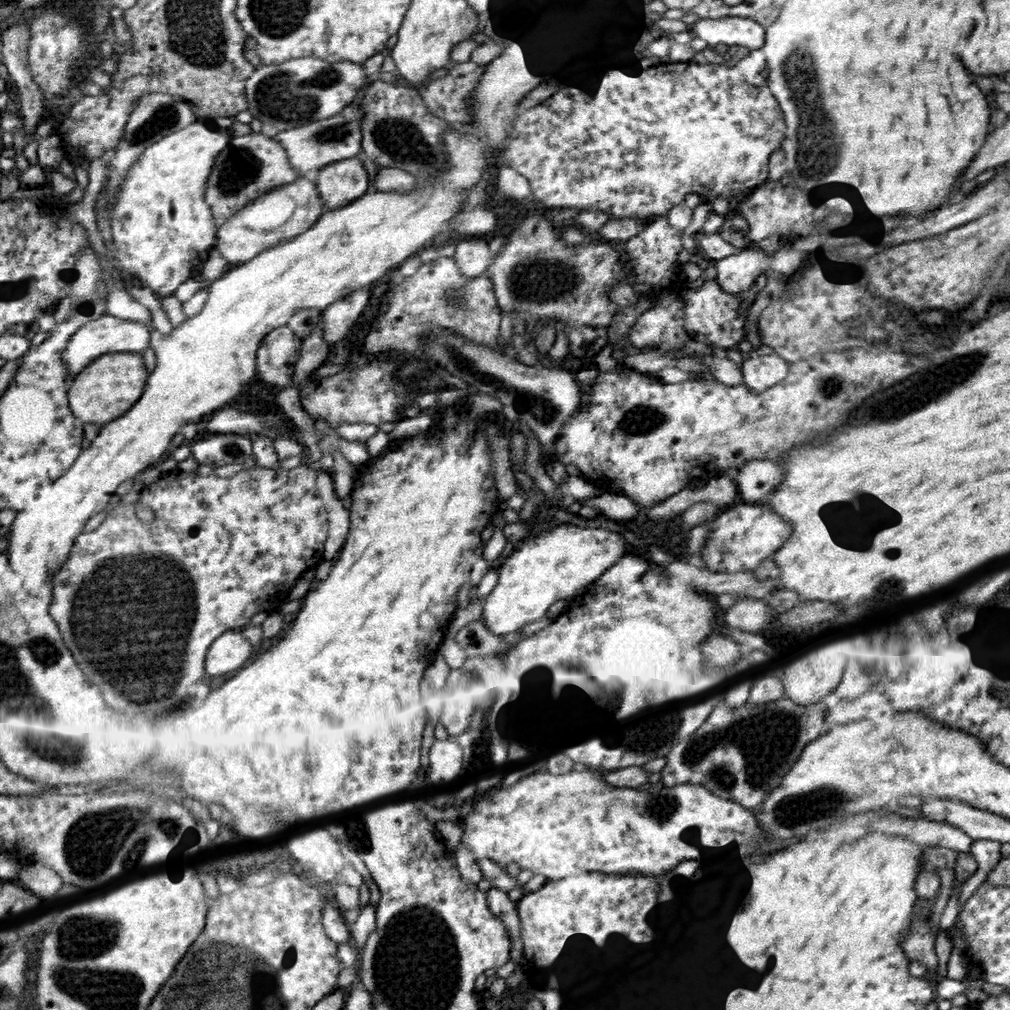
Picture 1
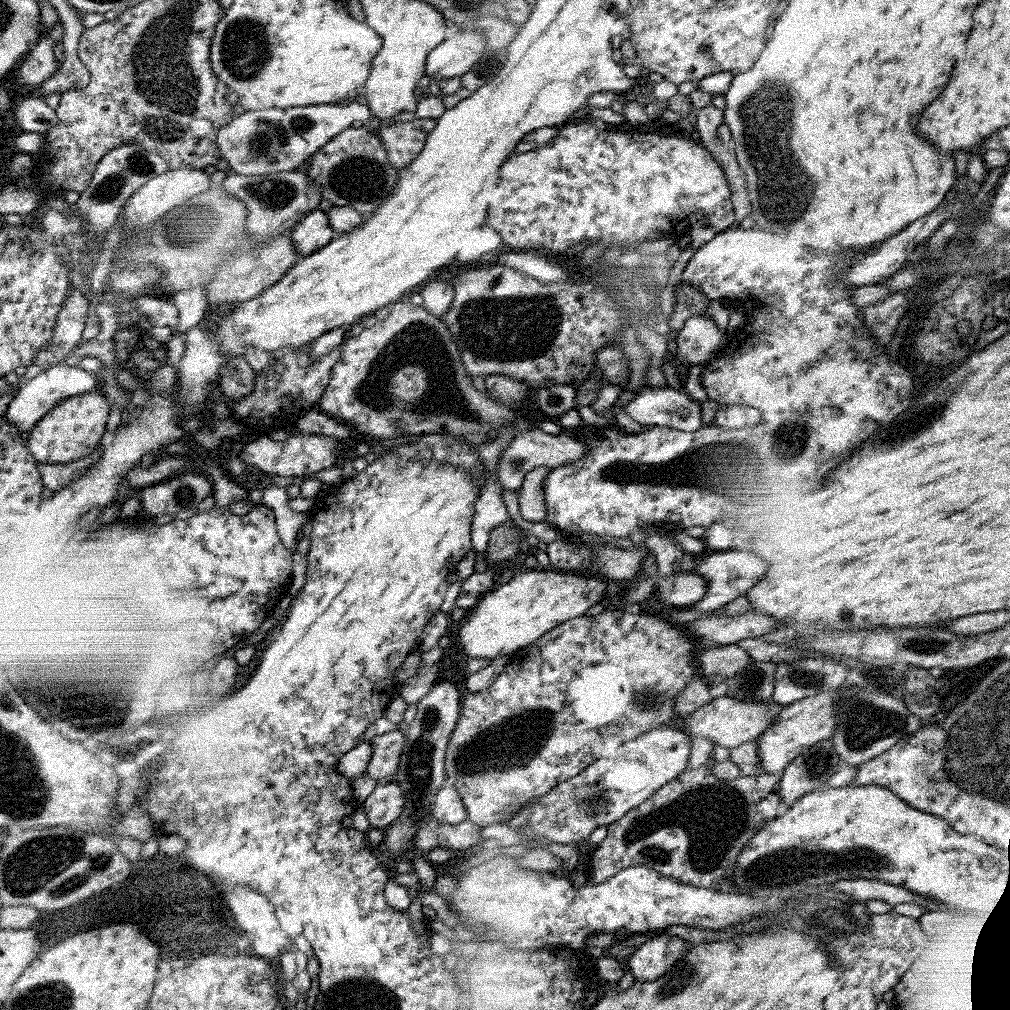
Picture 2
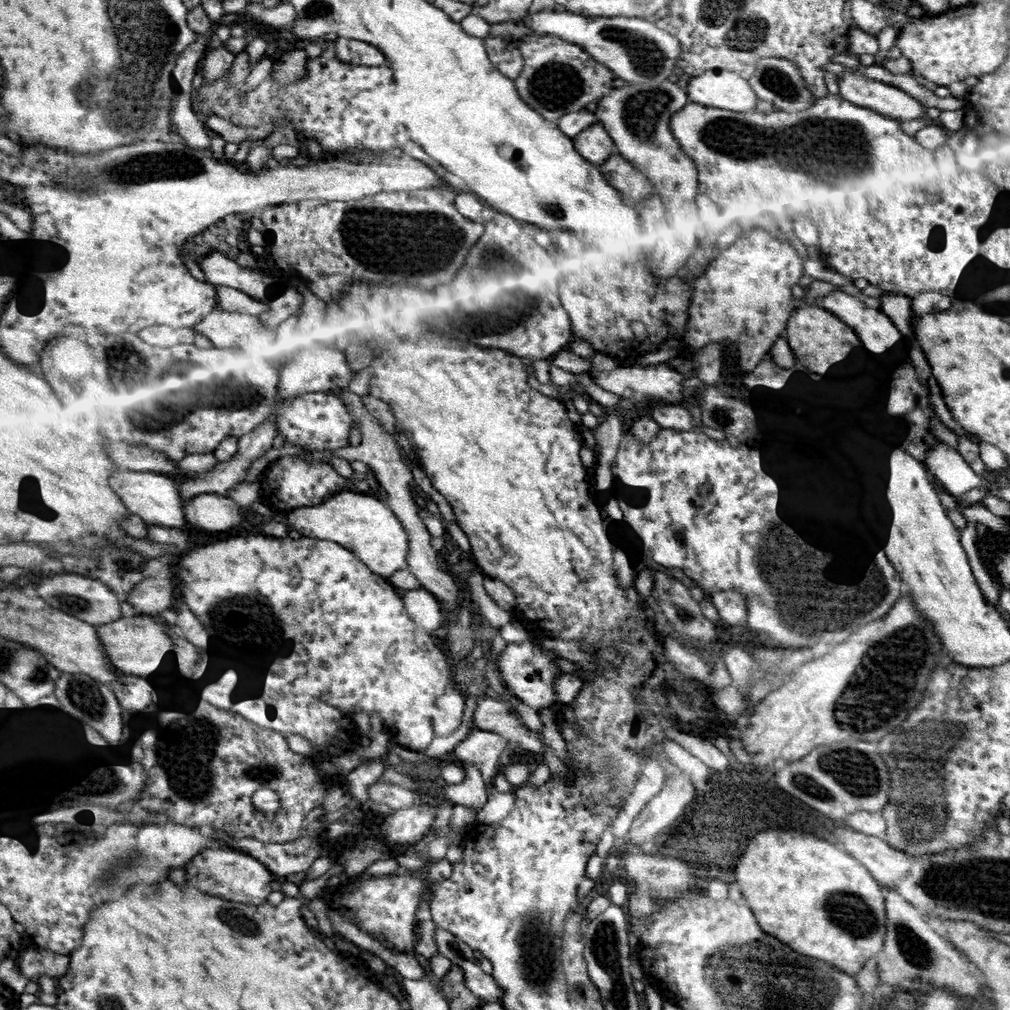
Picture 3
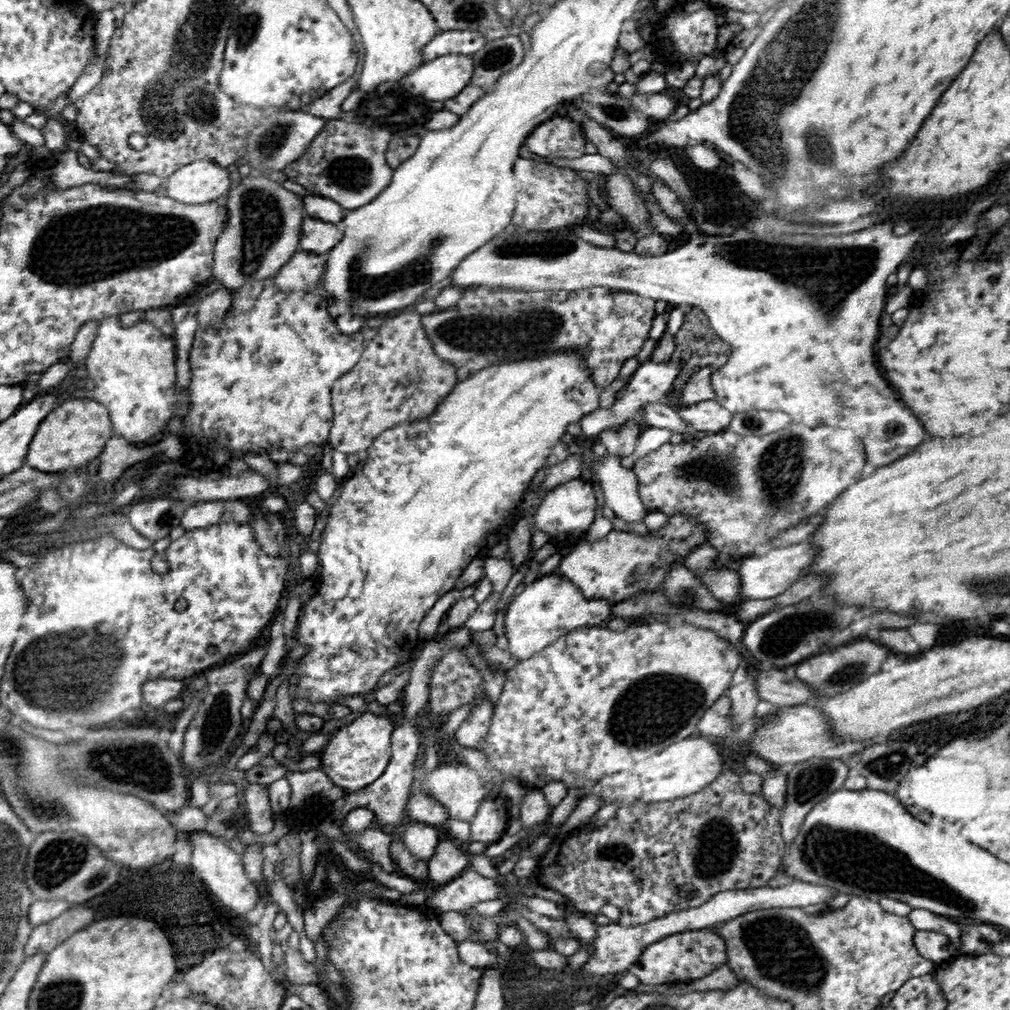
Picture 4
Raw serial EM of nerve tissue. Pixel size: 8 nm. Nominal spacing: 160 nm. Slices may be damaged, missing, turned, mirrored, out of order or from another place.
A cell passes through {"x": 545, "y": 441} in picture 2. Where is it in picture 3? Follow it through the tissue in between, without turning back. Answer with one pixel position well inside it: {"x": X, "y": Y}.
{"x": 320, "y": 370}

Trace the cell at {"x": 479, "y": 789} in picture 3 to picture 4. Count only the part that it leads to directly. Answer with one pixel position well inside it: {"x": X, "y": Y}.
{"x": 422, "y": 841}

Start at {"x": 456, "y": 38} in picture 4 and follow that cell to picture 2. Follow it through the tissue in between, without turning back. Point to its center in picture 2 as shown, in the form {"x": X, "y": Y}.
{"x": 502, "y": 33}

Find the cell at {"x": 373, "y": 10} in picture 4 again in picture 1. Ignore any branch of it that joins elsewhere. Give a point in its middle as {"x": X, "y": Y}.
{"x": 440, "y": 18}

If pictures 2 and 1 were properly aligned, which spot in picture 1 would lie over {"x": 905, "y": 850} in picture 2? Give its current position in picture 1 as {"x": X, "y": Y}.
{"x": 962, "y": 775}

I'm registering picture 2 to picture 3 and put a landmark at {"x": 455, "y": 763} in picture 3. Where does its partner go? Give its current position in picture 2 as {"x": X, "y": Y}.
{"x": 446, "y": 844}

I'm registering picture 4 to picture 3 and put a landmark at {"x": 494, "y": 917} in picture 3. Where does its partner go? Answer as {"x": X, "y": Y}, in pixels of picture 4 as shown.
{"x": 408, "y": 1004}

